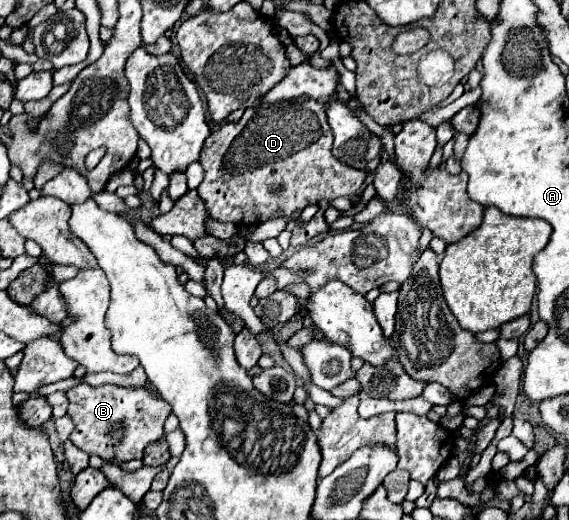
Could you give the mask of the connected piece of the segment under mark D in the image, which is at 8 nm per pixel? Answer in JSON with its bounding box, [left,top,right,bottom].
[198,99,366,225]

